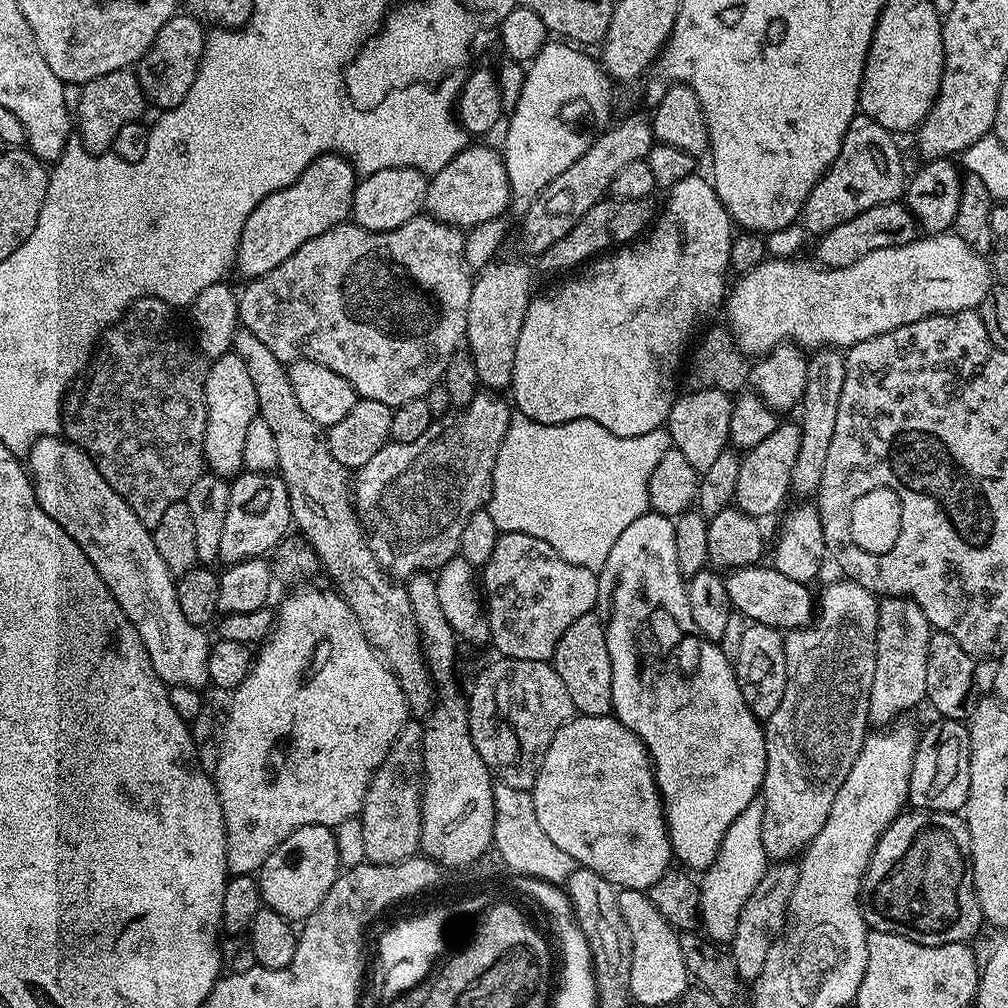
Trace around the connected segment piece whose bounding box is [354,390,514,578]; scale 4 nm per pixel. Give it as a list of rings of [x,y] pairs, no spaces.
[[[492,390],[477,391],[465,408],[437,415],[422,438],[401,444],[386,443],[374,458],[370,458],[370,462],[366,462],[366,466],[355,469],[354,503],[357,513],[365,529],[384,543],[388,551],[386,564],[393,577],[409,578],[416,572],[439,570],[458,555],[466,522],[470,522],[473,514],[481,511],[492,497],[492,475],[498,450],[514,415],[509,401],[500,396],[503,395]]]

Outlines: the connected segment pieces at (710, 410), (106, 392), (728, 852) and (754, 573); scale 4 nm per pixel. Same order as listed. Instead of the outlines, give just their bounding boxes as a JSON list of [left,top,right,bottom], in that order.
[[666,388,733,473],[62,296,208,530],[700,799,770,942],[724,563,814,630]]

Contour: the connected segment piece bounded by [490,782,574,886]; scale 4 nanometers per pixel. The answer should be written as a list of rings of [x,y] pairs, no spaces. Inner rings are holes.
[[[500,782],[493,787],[492,793],[494,794],[494,806],[490,809],[490,812],[491,815],[496,815],[496,821],[492,824],[492,840],[496,843],[496,852],[500,855],[501,862],[505,864],[503,867],[507,871],[519,872],[536,880],[544,880],[547,883],[559,886],[563,885],[569,874],[572,873],[574,867],[572,859],[570,854],[566,854],[566,850],[554,846],[554,842],[550,842],[550,838],[546,835],[546,830],[542,830],[541,824],[538,823],[538,814],[534,814],[531,791],[506,786]]]

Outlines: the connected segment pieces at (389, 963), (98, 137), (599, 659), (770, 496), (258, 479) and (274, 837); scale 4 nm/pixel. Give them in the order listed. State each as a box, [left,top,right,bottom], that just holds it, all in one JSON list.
[[378,907,444,998],[74,70,146,154],[550,611,612,716],[735,423,802,518],[220,471,293,565],[214,588,410,876]]

